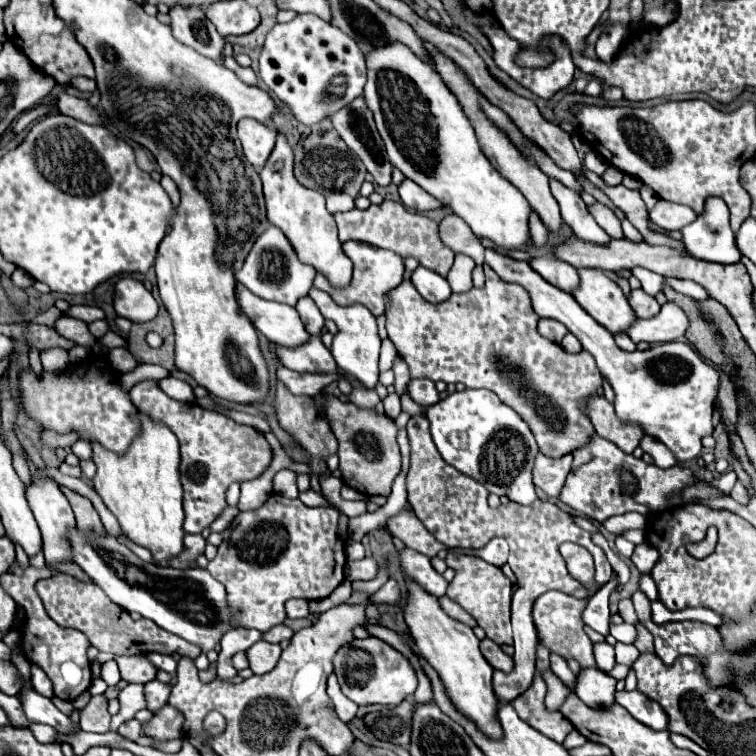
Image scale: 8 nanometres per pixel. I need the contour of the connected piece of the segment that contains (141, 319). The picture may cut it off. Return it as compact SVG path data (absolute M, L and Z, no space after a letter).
M124 277L116 283L114 309L118 317L130 319L134 323L146 323L156 317L158 303L140 281Z

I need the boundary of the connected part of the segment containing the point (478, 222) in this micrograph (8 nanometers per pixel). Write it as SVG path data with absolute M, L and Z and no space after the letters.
M394 43L386 47L378 47L366 55L368 67L368 81L364 87L364 99L374 113L374 121L382 137L385 152L390 163L402 171L404 177L418 183L426 193L436 197L444 207L450 207L458 217L462 217L472 233L480 239L490 239L498 247L506 251L522 249L530 241L530 205L522 197L522 193L508 183L496 169L492 169L490 161L484 157L472 123L468 121L466 113L460 109L454 93L444 85L440 75L420 61L406 45Z

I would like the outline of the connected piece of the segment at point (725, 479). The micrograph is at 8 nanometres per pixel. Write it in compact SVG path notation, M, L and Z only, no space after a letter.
M726 471L720 479L713 479L706 483L710 483L710 485L714 485L714 487L718 487L720 491L724 491L724 493L730 493L732 491L732 487L734 487L734 483L736 483L736 473L734 471Z

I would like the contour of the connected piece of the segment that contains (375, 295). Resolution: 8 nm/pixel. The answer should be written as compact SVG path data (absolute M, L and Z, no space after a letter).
M348 241L344 243L344 253L352 259L354 263L354 277L352 277L352 283L342 289L342 291L332 291L328 281L318 275L314 279L314 285L318 285L318 289L326 291L332 295L332 299L338 303L338 305L354 305L354 303L362 303L366 305L376 317L384 311L384 303L382 303L382 295L388 291L388 289L394 289L402 283L402 277L404 277L404 261L402 257L398 257L396 253L392 251L386 251L386 249L380 249L380 247L374 247L374 245L368 245L368 243L356 243L356 241Z

